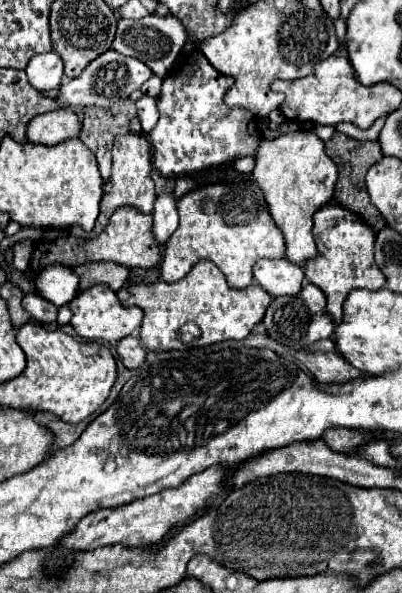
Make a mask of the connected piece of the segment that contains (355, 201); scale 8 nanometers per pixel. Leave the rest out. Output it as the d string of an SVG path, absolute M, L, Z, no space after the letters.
M334 133L332 139L328 139L324 143L326 147L326 153L330 159L334 159L334 163L338 163L338 183L336 183L336 191L334 191L334 199L350 209L352 213L356 213L366 225L370 225L376 233L382 231L386 227L384 223L384 217L378 213L378 209L370 203L368 199L368 191L366 191L366 183L364 183L364 175L366 171L378 163L382 159L382 151L380 151L380 145L378 141L356 141L356 139L350 139L346 137L344 133Z

